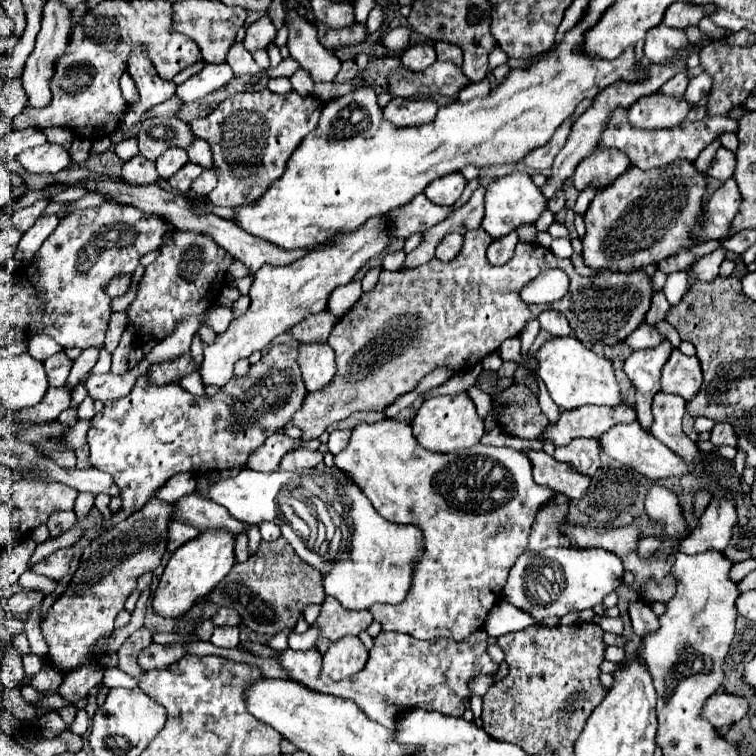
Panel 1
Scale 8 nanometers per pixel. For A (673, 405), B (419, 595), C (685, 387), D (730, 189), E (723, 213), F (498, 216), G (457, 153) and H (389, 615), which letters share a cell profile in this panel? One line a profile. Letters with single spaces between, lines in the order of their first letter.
A
B H
C
D E
F
G

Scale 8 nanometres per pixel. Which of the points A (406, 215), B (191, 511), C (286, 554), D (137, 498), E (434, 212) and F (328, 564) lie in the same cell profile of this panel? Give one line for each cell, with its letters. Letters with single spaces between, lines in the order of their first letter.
A E
B
C
D
F

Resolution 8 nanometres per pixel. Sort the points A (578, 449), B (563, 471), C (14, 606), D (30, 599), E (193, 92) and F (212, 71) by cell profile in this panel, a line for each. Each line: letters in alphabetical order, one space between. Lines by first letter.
A
B
C D
E F

